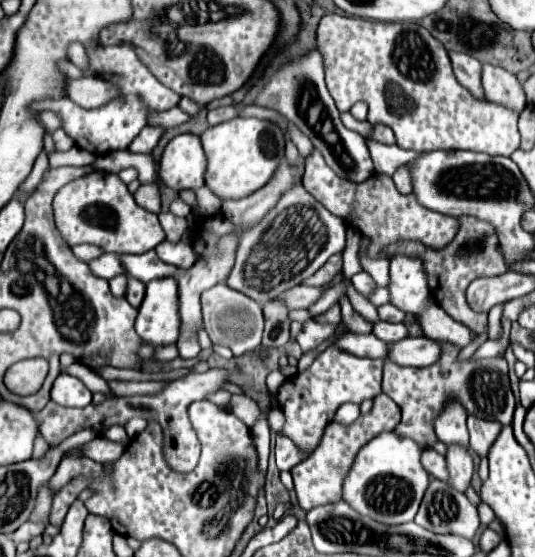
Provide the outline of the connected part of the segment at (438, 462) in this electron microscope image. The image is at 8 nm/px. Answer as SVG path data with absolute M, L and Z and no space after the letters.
M424 449L424 453L422 453L422 465L424 465L424 469L426 469L432 477L448 483L448 469L446 469L446 459L444 459L444 455L436 453L434 449Z

